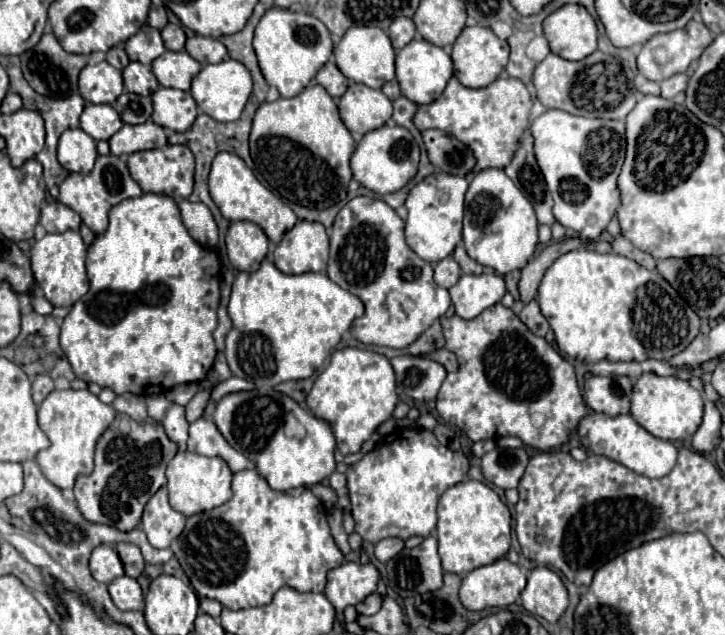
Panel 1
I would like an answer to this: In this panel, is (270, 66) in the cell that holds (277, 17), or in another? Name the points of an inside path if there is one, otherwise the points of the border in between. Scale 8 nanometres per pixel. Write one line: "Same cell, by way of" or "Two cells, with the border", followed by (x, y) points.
Same cell, by way of (282, 46)

